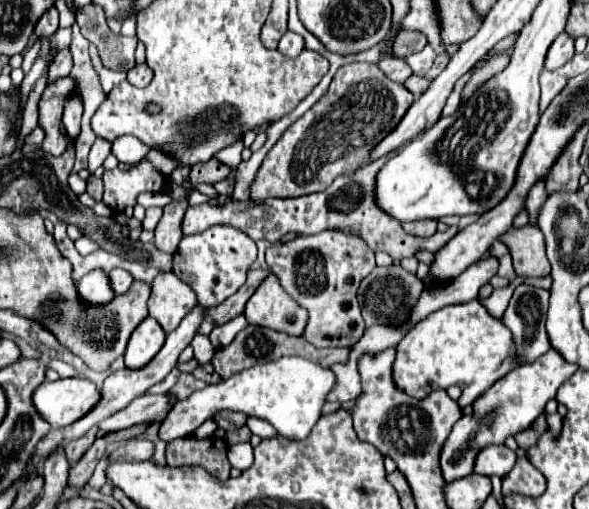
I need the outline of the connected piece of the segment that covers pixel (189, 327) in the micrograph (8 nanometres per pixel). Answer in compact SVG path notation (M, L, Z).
M196 305L186 317L184 317L184 321L180 323L180 327L178 329L174 329L172 333L168 333L168 337L166 337L166 343L164 343L164 347L160 349L160 353L158 353L158 357L154 357L154 361L150 361L150 365L146 365L146 369L136 369L136 371L130 371L130 369L120 369L120 371L116 371L116 373L112 373L106 381L104 381L104 385L102 385L102 401L92 409L92 413L88 413L86 417L82 417L82 421L76 421L74 425L68 425L66 429L58 429L58 431L52 431L52 433L48 433L46 435L46 439L42 439L40 441L40 445L38 445L38 449L36 449L36 453L34 453L34 457L32 457L32 463L30 463L30 471L36 471L36 467L38 467L38 463L40 461L44 461L44 457L48 457L50 455L50 449L54 449L54 445L58 445L58 441L64 441L64 439L76 439L76 437L80 437L80 435L84 435L92 425L96 425L96 423L100 423L102 419L106 419L106 417L110 417L110 415L114 415L116 411L120 411L120 409L124 409L132 399L136 399L136 397L140 397L140 395L144 395L152 385L156 385L158 381L162 381L174 367L176 367L176 363L178 363L178 355L182 353L182 349L184 347L188 347L190 345L190 341L192 341L192 337L196 335L196 329L198 329L198 325L200 325L200 321L202 321L202 307L200 305Z

